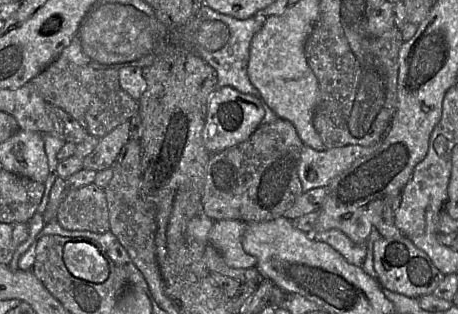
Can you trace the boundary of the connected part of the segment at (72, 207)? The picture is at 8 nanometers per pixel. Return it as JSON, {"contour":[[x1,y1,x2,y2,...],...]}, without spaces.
{"contour":[[95,183,71,190,59,205,57,221,66,230,109,232,105,190]]}

